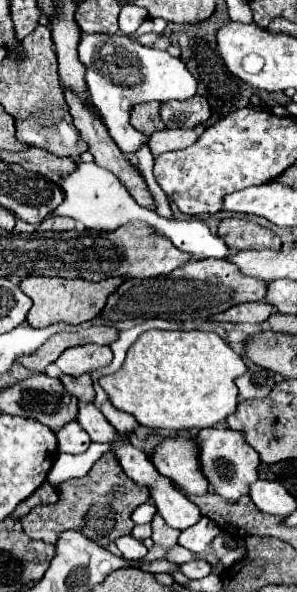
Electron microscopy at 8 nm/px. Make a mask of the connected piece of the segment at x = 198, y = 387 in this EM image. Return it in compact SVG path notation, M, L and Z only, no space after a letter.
M151 329L139 335L139 339L131 345L125 363L113 375L105 375L99 379L101 387L109 395L113 407L131 413L139 425L151 429L167 429L167 431L199 431L205 427L213 427L221 423L229 413L237 409L237 389L235 377L247 371L241 355L229 349L229 345L213 331L159 331Z

